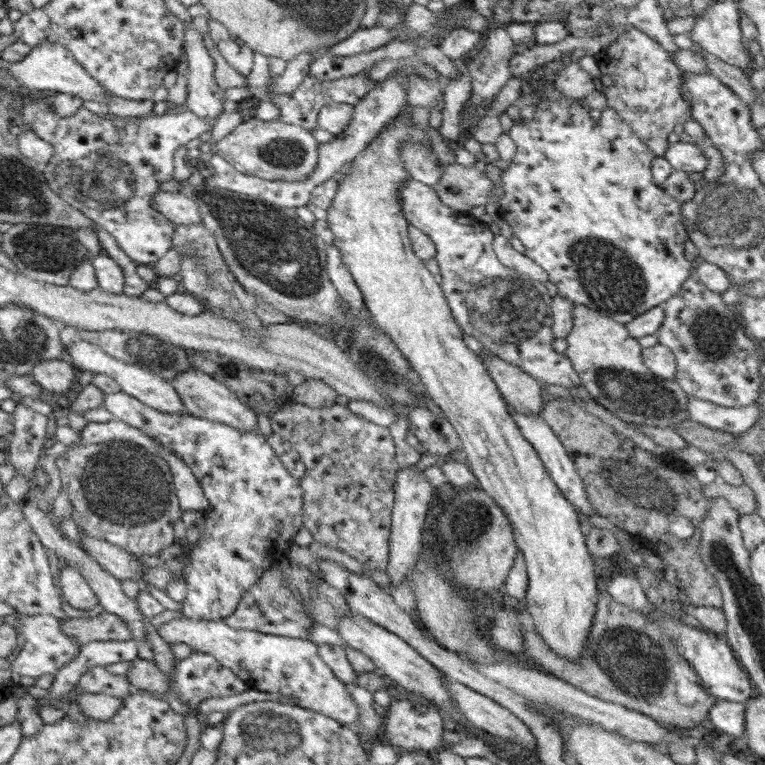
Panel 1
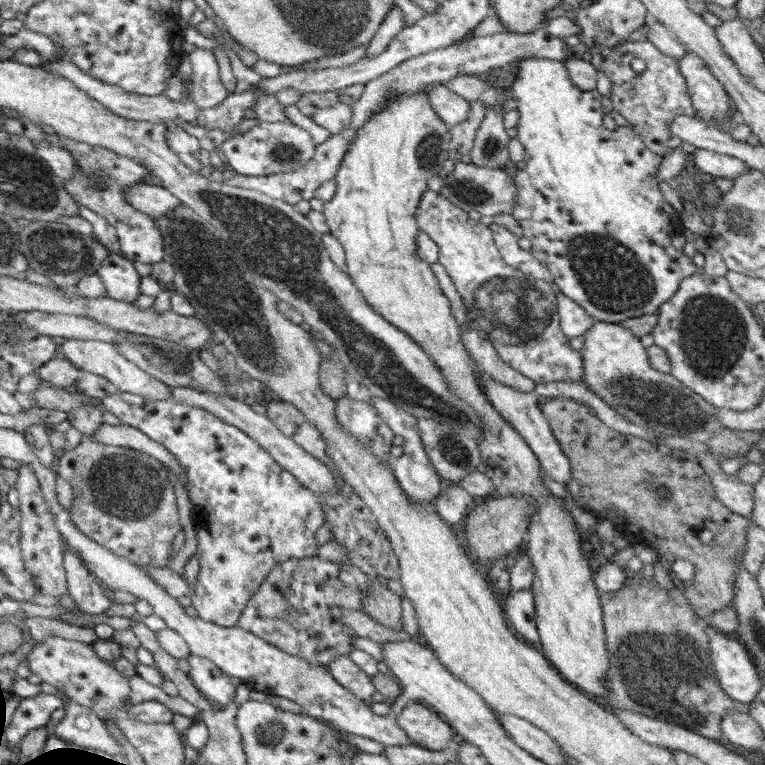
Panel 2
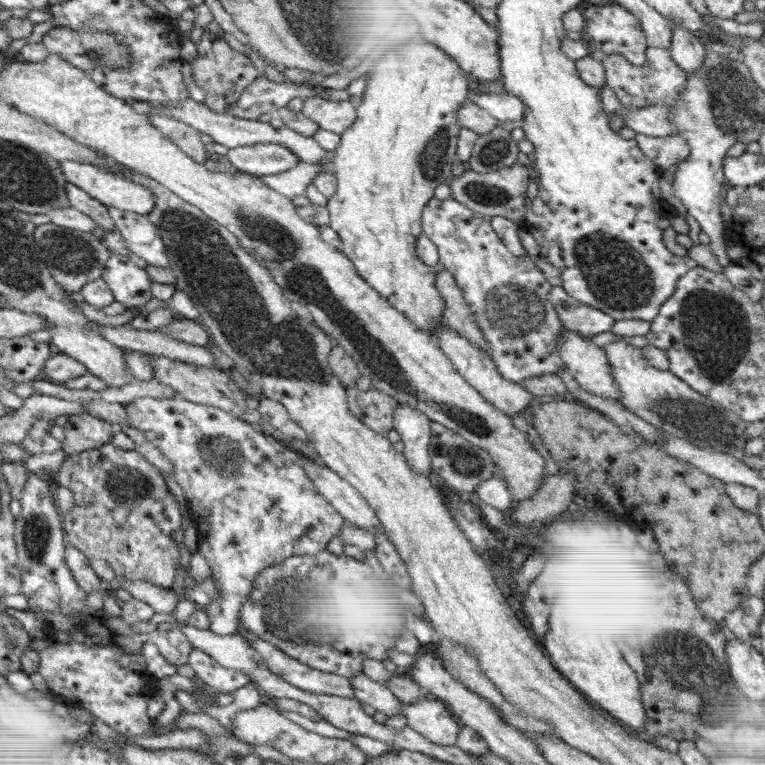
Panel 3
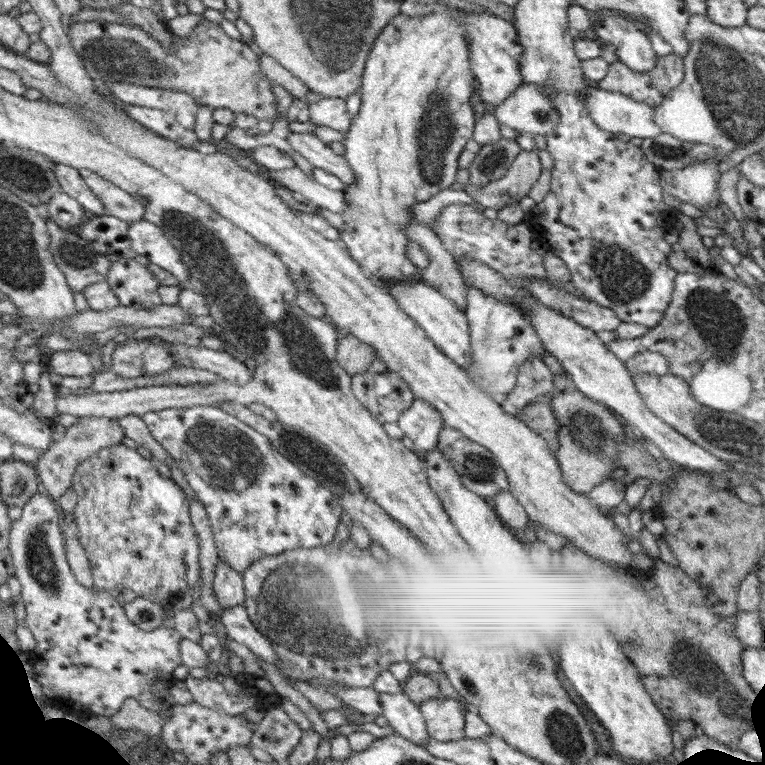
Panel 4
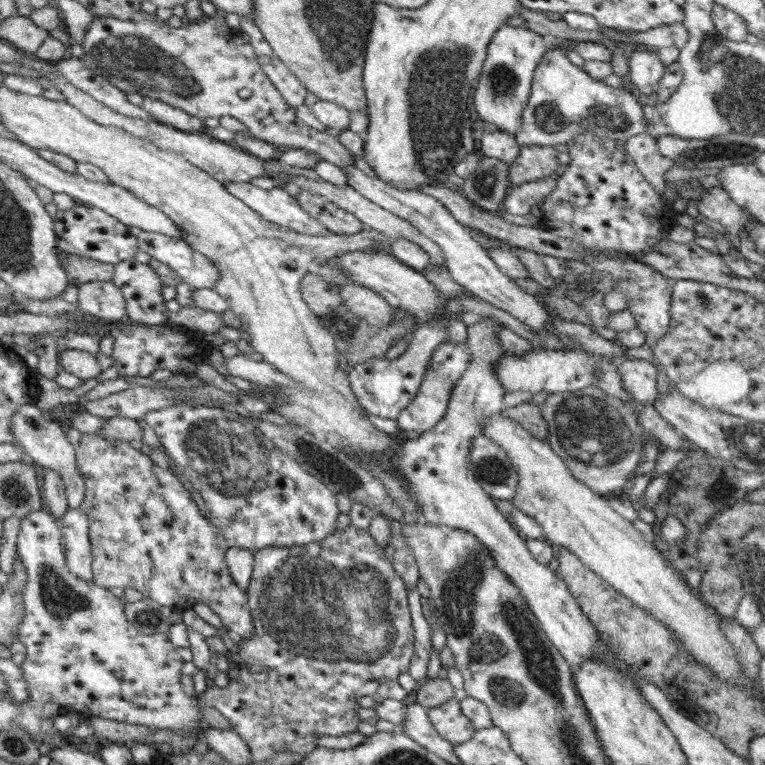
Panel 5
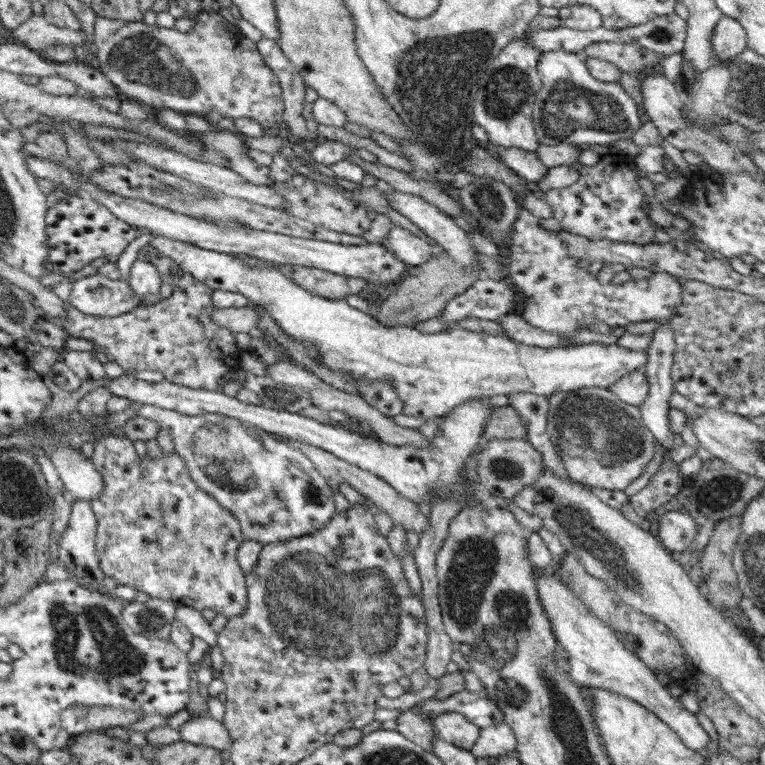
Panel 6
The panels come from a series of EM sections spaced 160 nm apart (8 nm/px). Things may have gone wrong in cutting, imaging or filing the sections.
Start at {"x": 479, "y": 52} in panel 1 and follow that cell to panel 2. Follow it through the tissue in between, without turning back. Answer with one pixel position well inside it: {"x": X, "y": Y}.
{"x": 463, "y": 135}

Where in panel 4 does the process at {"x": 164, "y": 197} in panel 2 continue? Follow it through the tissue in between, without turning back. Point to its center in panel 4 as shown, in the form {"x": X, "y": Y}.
{"x": 129, "y": 209}

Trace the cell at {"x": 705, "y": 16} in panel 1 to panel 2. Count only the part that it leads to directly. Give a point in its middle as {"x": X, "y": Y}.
{"x": 749, "y": 57}

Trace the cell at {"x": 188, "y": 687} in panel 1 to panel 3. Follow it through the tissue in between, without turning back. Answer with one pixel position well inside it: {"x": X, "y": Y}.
{"x": 220, "y": 681}

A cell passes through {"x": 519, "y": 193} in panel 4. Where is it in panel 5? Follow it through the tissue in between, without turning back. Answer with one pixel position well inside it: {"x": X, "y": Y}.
{"x": 535, "y": 163}

